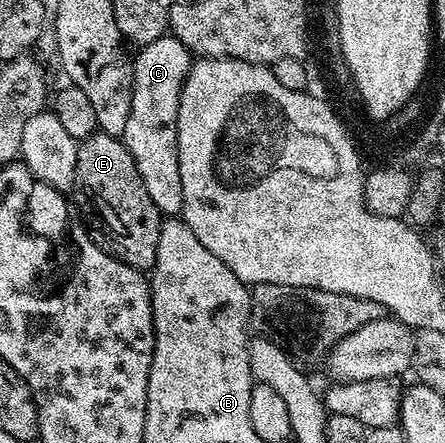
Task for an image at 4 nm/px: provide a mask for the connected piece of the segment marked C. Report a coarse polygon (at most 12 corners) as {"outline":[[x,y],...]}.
{"outline":[[136,49],[123,139],[166,217],[183,206],[179,98],[191,53]]}

